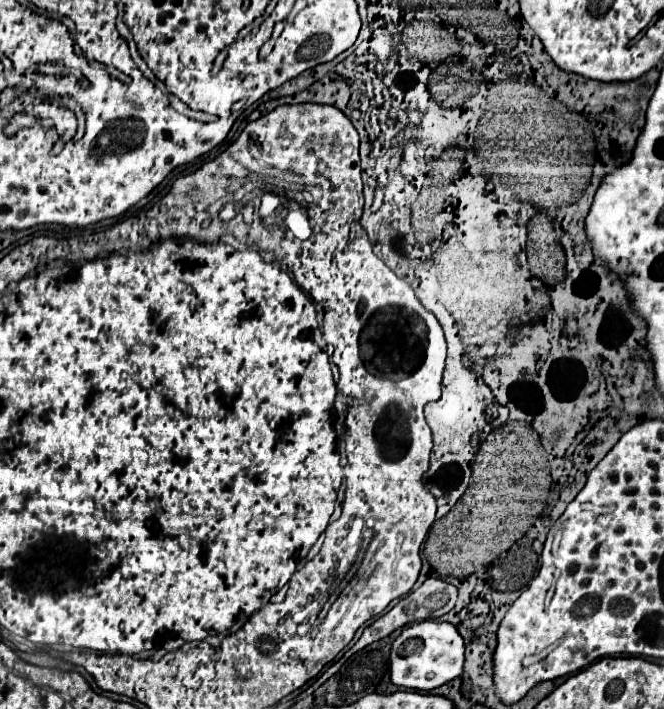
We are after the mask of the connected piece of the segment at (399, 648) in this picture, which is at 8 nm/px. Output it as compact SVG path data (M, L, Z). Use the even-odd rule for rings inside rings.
M419 621L405 627L401 635L391 643L389 653L391 683L413 691L433 691L443 683L455 679L457 675L461 675L463 659L465 659L465 643L451 623Z

